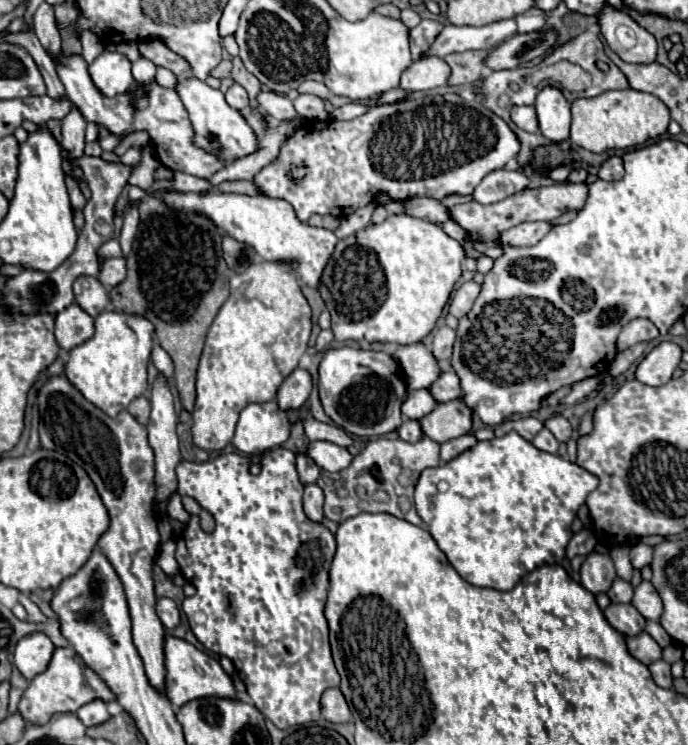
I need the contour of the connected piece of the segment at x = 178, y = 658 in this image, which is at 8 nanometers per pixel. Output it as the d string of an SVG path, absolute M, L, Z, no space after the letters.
M165 637L165 665L167 665L167 697L175 707L181 707L187 701L199 697L221 697L221 699L237 697L233 679L225 673L219 661L183 639Z

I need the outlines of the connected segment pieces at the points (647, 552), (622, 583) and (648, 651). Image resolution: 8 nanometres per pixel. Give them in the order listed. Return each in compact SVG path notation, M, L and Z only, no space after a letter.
M637 543L635 547L631 547L631 565L635 569L643 569L645 565L649 565L651 557L653 557L653 547L645 543Z
M617 577L607 591L607 597L611 599L611 603L629 603L633 599L633 587L629 585L629 581Z
M639 633L635 637L625 637L625 643L627 643L629 653L635 659L639 659L641 663L651 665L653 661L657 661L657 649L661 649L661 647L651 639L651 635Z

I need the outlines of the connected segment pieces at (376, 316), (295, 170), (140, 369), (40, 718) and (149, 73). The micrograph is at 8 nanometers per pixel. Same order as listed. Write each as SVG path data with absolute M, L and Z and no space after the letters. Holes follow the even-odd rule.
M407 213L389 215L379 225L367 225L351 237L339 239L325 271L321 275L319 293L331 313L331 329L337 341L379 341L409 345L421 341L435 327L455 281L461 277L461 261L465 253L459 241L451 239L439 225L411 217Z
M423 91L417 97L395 103L375 105L369 113L353 121L309 121L301 125L283 143L277 159L263 167L253 183L267 197L279 197L293 205L299 221L307 221L313 213L345 217L359 207L371 203L379 193L389 193L395 199L469 195L491 171L503 169L521 149L519 137L513 129L479 99L463 99L457 93Z
M107 309L95 319L95 335L69 351L65 377L89 403L109 417L115 417L147 389L147 363L153 345L151 335L153 325L147 319ZM129 319L133 319L133 327L129 325ZM135 319L141 319L141 323Z
M59 647L59 649L55 649L49 667L43 673L39 673L25 689L25 693L19 701L19 713L23 715L25 721L43 725L55 713L75 713L79 707L83 707L95 699L101 699L103 703L111 703L117 697L105 685L105 681L101 681L101 677L97 673L93 673L93 669L89 669L81 661L81 657L77 655L77 651L73 647Z
M139 58L133 62L133 77L139 83L147 83L147 81L154 81L155 65L148 59Z

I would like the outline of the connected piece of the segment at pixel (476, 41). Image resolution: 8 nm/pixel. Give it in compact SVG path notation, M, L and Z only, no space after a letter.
M501 19L483 27L457 27L457 25L445 25L441 31L441 37L433 43L433 49L429 49L431 55L445 57L455 51L469 51L469 49L483 49L489 51L493 45L499 45L501 41L513 37L517 33L517 21L515 19Z

